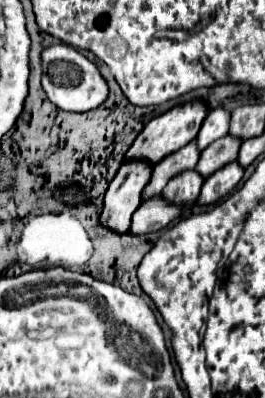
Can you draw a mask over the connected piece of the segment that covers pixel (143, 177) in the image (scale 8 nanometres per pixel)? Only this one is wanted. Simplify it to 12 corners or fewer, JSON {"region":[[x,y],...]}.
{"region":[[127,160],[105,194],[101,224],[127,232],[153,164]]}

